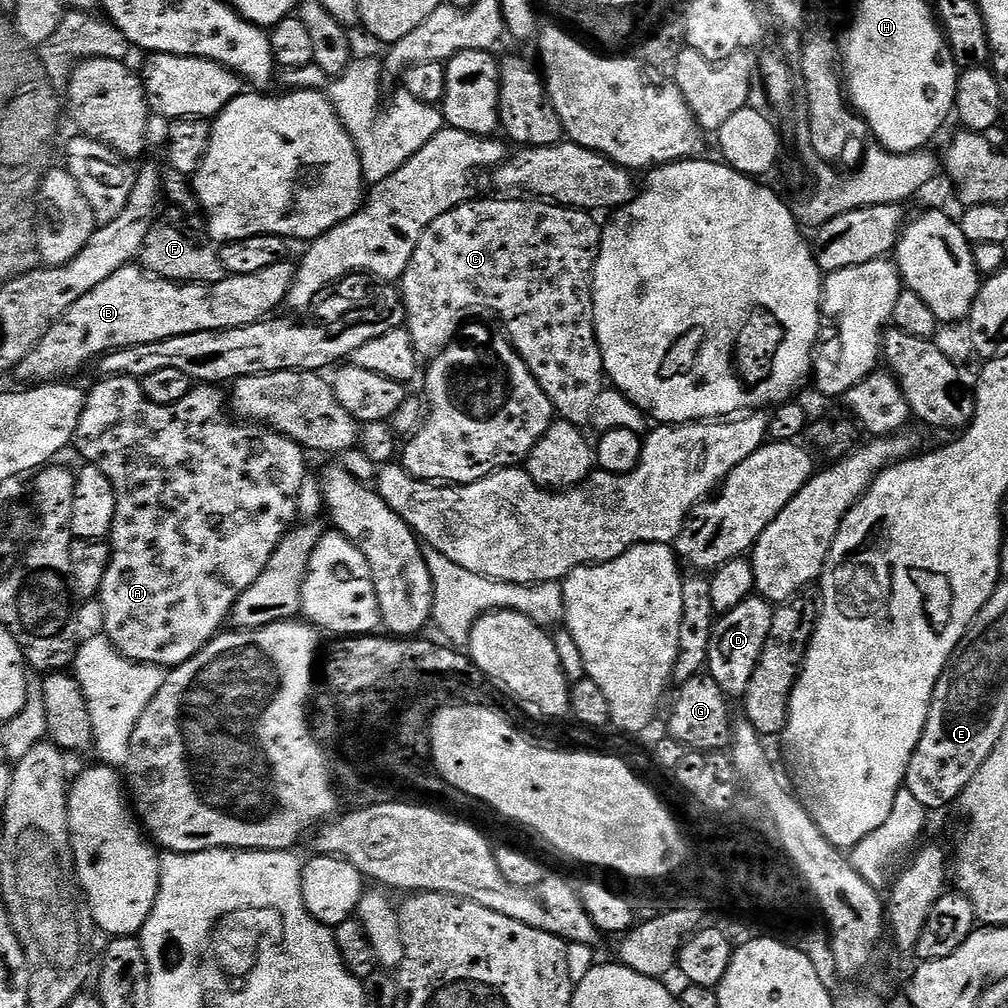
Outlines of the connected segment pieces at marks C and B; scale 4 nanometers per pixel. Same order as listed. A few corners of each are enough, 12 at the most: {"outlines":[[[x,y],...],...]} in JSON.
{"outlines":[[[470,198],[398,281],[421,357],[493,308],[553,409],[606,373],[597,217]],[[297,265],[176,284],[110,274],[14,370],[72,378],[116,348],[269,319]]]}

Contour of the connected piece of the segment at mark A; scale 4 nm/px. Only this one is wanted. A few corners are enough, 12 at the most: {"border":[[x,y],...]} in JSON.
{"border":[[197,383],[87,389],[116,491],[98,597],[171,670],[297,523],[306,452]]}

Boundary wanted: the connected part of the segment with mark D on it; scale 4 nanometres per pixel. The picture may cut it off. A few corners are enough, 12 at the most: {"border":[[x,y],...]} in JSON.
{"border":[[753,594],[712,625],[706,672],[743,698],[775,613]]}

